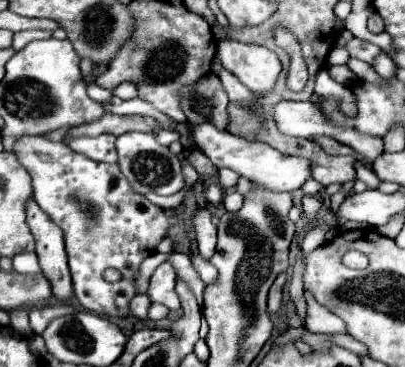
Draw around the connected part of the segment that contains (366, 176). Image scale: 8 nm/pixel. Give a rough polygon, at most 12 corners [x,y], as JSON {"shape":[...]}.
{"shape":[[360,162],[355,164],[356,179],[365,182],[369,189],[381,183],[374,171]]}

